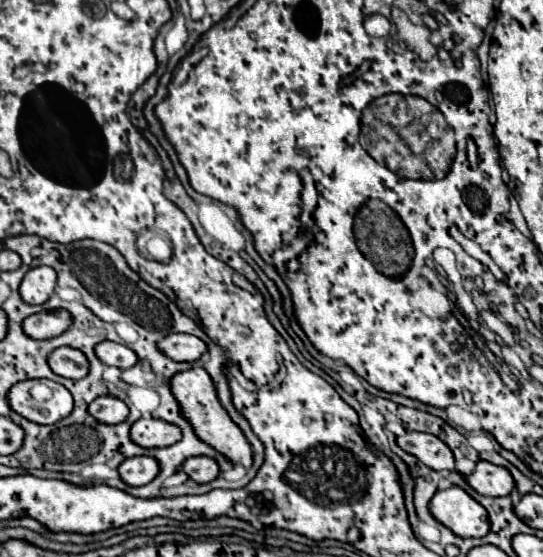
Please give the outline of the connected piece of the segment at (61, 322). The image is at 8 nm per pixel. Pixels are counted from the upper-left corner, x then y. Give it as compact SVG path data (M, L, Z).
M64 309L58 311L42 311L36 315L30 315L22 321L22 329L32 339L52 339L58 337L68 329L68 313Z

